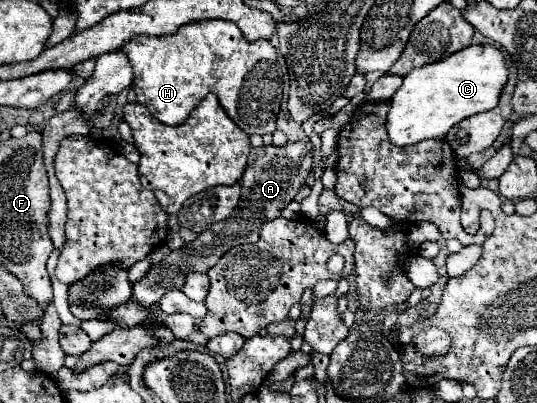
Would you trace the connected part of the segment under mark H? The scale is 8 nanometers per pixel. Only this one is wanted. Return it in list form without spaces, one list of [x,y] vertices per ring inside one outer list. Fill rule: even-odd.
[[[205,20],[205,24],[187,24],[177,32],[177,36],[137,36],[121,48],[135,70],[133,88],[139,104],[143,104],[159,122],[167,126],[183,124],[191,110],[205,98],[205,94],[213,92],[219,98],[219,104],[227,112],[227,116],[247,134],[273,134],[277,130],[277,114],[281,106],[281,66],[277,62],[277,52],[269,40],[247,42],[241,36],[241,30],[233,22],[225,20]]]

